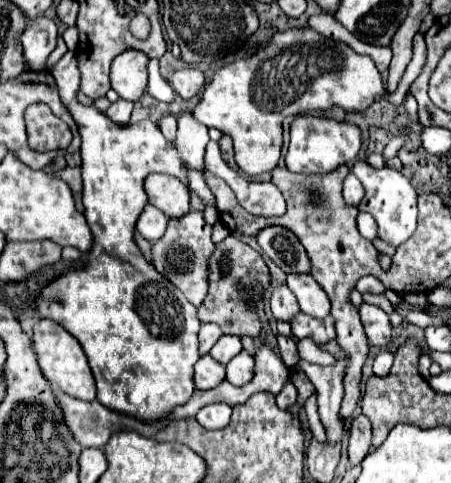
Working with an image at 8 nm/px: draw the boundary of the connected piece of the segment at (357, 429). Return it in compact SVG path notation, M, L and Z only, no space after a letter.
M364 415L352 419L350 441L348 441L348 459L352 467L360 465L360 461L370 453L370 439L372 439L370 421Z

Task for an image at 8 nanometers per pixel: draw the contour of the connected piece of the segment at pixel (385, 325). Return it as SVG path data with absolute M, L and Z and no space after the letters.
M362 303L360 305L360 319L362 319L362 325L364 325L370 345L386 347L390 341L390 331L392 331L388 315L376 305Z

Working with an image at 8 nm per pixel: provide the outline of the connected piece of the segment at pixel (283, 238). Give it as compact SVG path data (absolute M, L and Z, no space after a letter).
M272 225L256 233L256 241L284 273L310 273L308 255L290 229Z

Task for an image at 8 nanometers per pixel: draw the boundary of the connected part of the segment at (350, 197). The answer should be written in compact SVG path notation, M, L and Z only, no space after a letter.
M350 171L348 177L346 177L346 181L344 181L344 201L348 205L360 205L362 197L364 197L364 187L356 179L356 175Z

